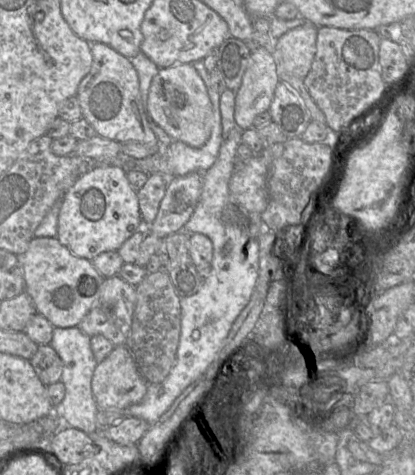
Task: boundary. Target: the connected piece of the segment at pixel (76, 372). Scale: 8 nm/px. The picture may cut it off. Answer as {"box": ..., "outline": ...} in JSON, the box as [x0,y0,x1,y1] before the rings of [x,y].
{"box":[50,327,98,434],"outline":[[[54,327],[50,342],[50,346],[56,351],[63,363],[60,381],[65,386],[65,396],[54,408],[53,413],[62,425],[80,429],[86,434],[97,430],[96,413],[98,411],[91,388],[91,380],[97,362],[91,349],[90,338],[78,327]]]}

